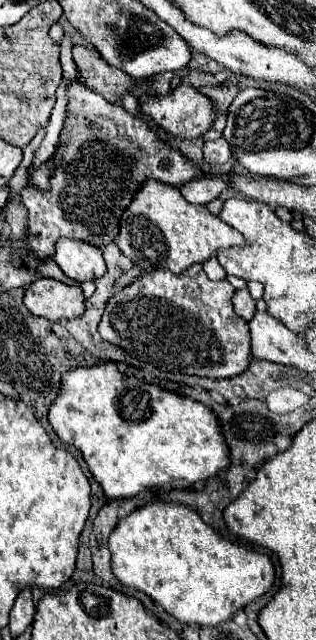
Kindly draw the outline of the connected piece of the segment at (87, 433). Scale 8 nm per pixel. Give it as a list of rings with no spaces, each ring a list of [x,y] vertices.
[[[113,362],[69,370],[63,376],[59,398],[51,404],[49,424],[65,444],[75,446],[83,454],[89,472],[111,500],[135,498],[151,488],[191,488],[197,482],[215,478],[231,464],[227,444],[223,442],[223,430],[219,430],[219,418],[215,418],[209,406],[133,376],[123,376]]]

